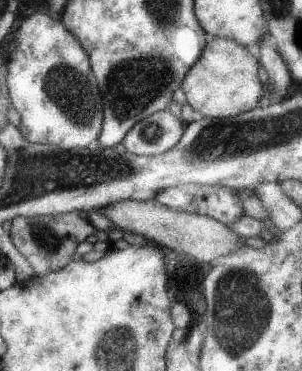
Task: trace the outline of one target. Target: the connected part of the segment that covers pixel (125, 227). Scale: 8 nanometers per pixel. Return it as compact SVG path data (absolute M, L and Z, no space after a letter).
M154 199L113 202L99 208L99 214L103 214L113 228L145 237L147 242L159 246L168 256L180 253L201 264L211 264L219 256L231 254L235 248L245 245L243 238L229 230L227 225L202 215L166 208Z

